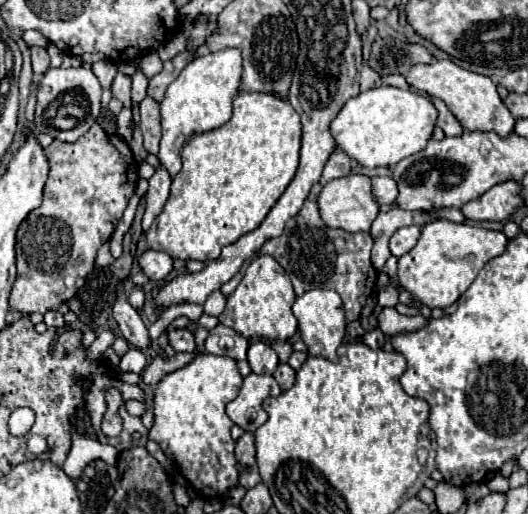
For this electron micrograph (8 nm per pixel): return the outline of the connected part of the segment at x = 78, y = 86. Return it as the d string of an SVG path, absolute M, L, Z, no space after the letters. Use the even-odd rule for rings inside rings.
M50 68L42 78L40 78L40 82L38 82L38 90L36 90L36 114L34 114L34 122L36 122L36 132L46 132L46 134L50 134L54 140L60 140L60 142L76 142L94 122L96 122L96 118L98 118L98 112L100 112L100 94L102 94L102 88L100 88L100 84L98 84L98 78L94 76L94 72L90 70L90 68ZM66 92L78 92L78 94L82 94L82 96L86 96L86 100L88 100L88 104L90 104L90 114L88 114L88 118L82 122L82 124L78 124L76 128L72 128L72 130L58 130L58 128L54 128L54 126L50 126L50 124L46 124L44 122L44 112L46 112L46 108L58 98L58 96L62 96L62 94L66 94Z

